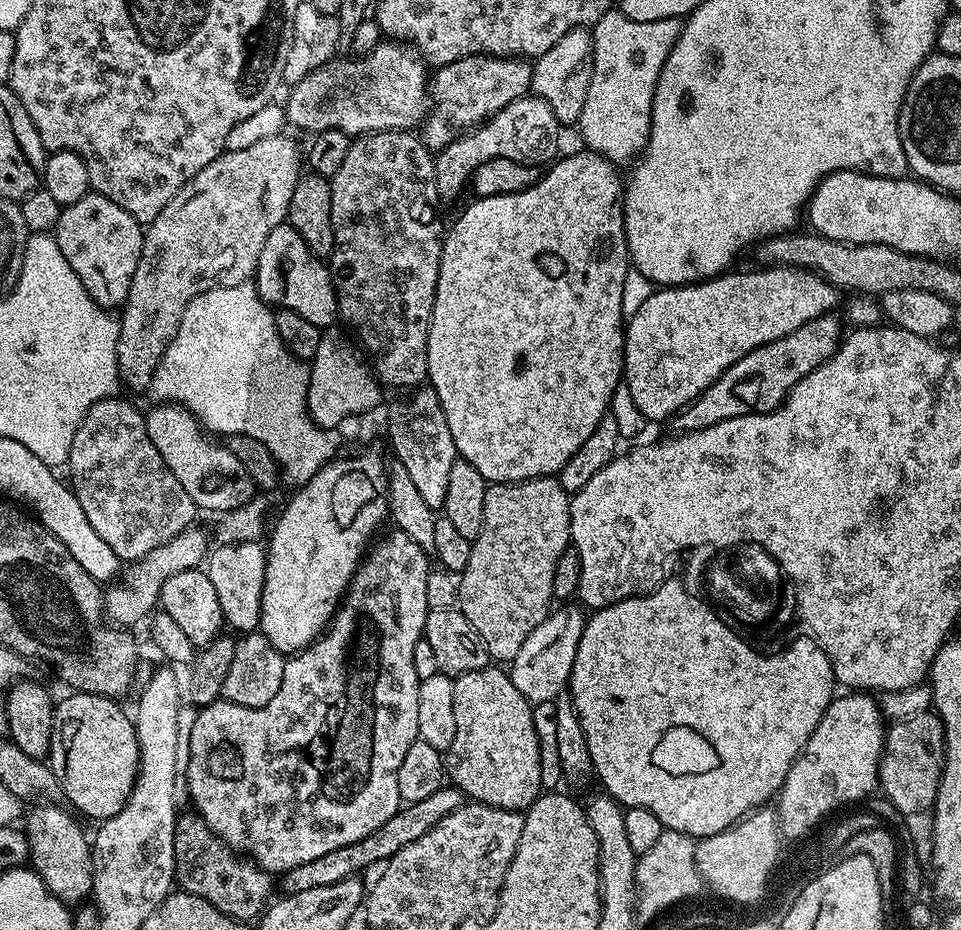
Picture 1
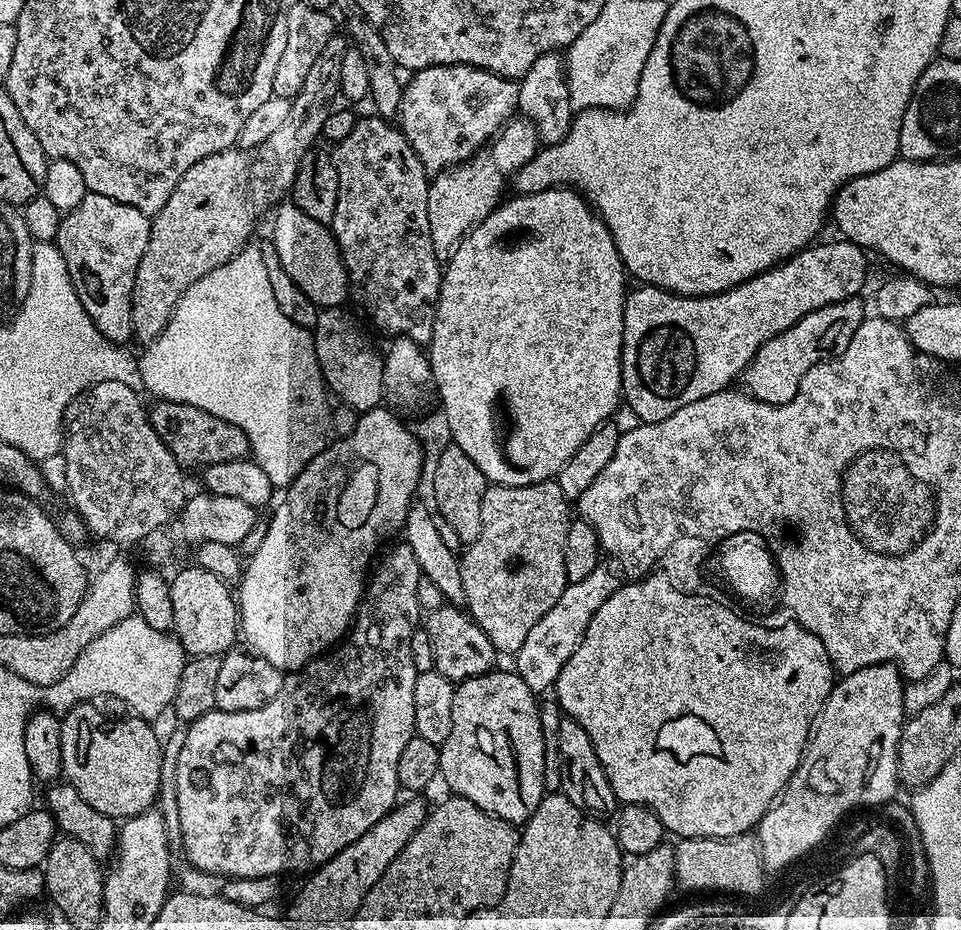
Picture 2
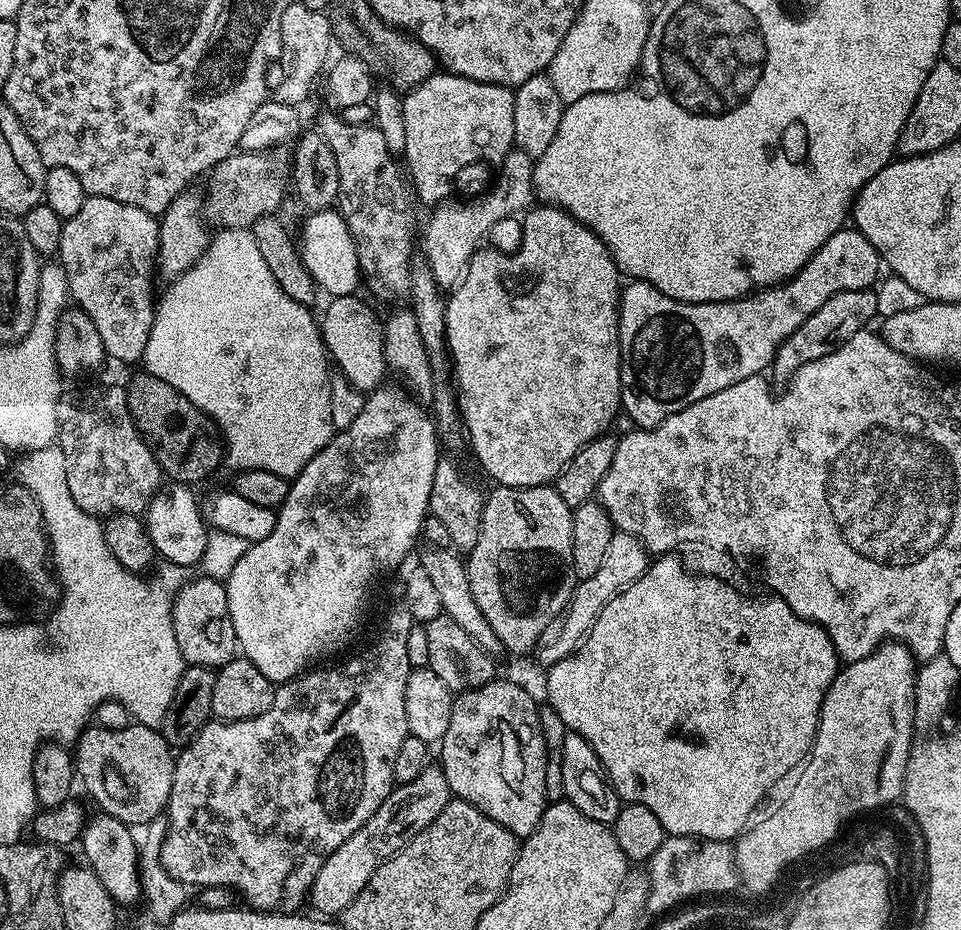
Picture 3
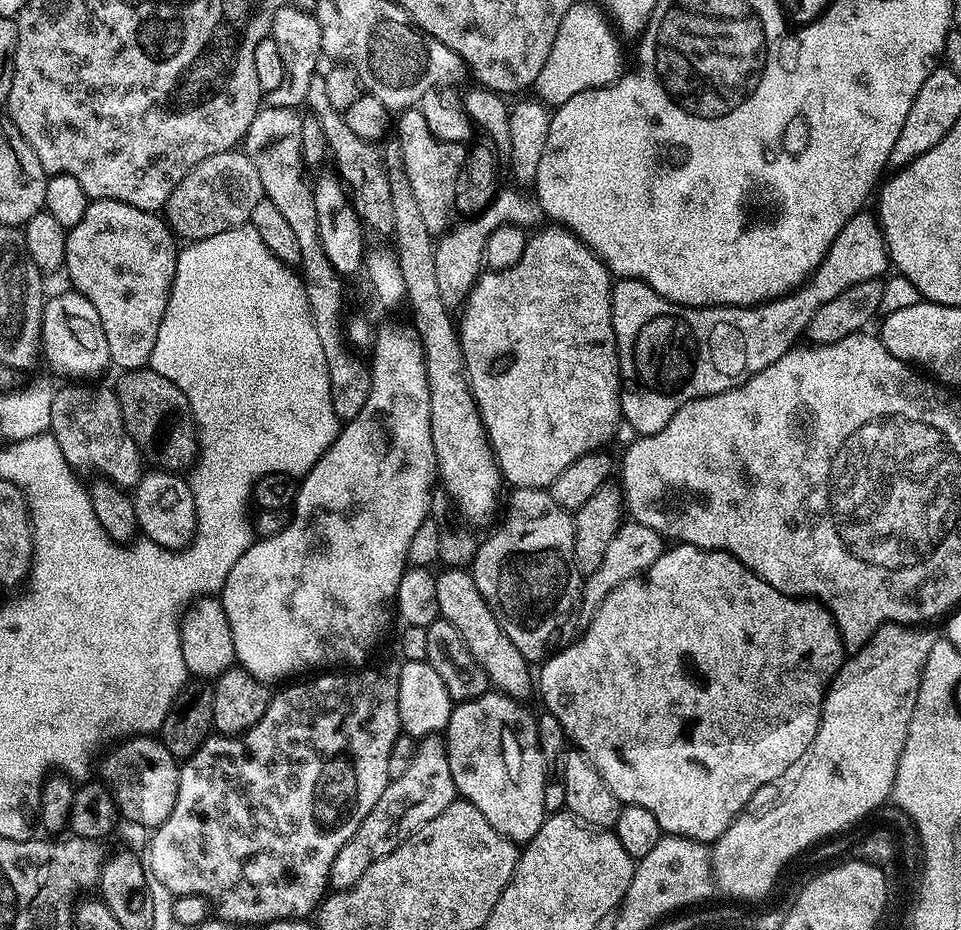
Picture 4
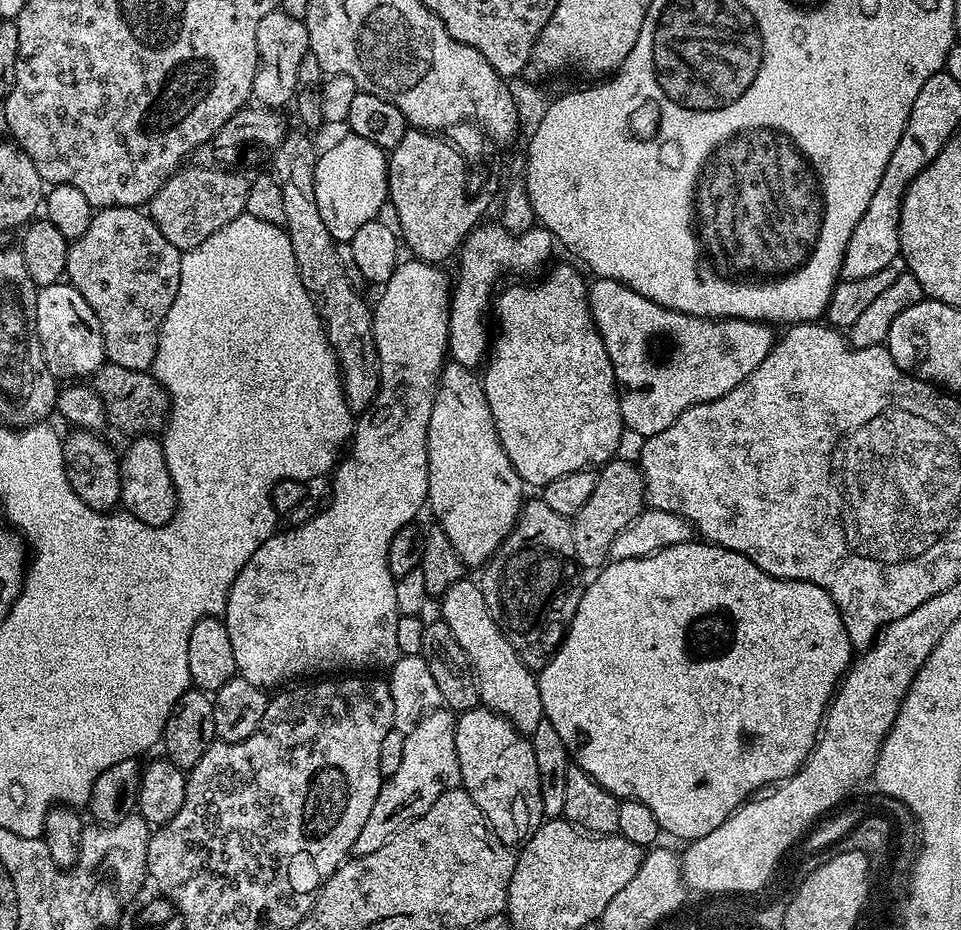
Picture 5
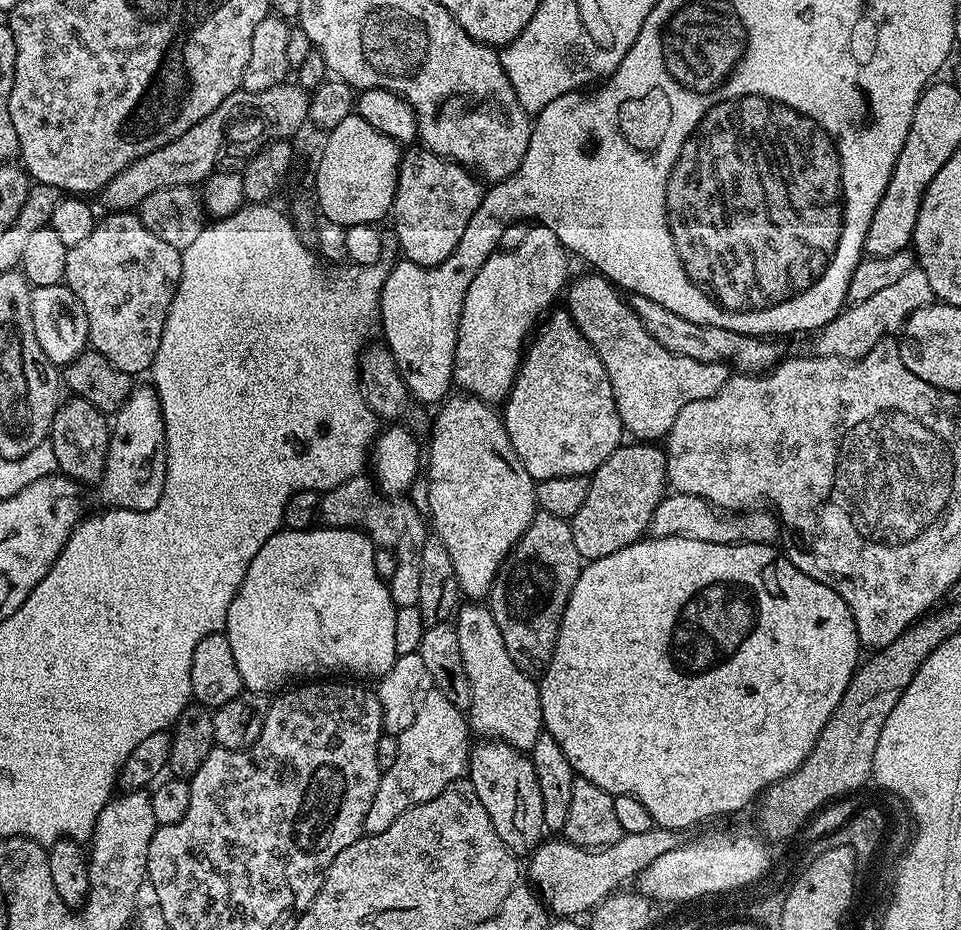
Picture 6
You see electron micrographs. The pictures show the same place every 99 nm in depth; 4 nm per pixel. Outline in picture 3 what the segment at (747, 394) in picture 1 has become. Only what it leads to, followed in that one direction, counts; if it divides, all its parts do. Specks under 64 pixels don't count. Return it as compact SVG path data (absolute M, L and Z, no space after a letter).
M872 288L862 290L842 290L842 294L834 294L834 298L826 298L786 342L782 342L780 349L776 351L776 356L770 365L771 379L787 382L792 379L797 368L806 366L806 362L814 362L826 354L830 354L838 346L842 346L854 334L865 331L869 327L871 320L875 321L876 315L876 294Z

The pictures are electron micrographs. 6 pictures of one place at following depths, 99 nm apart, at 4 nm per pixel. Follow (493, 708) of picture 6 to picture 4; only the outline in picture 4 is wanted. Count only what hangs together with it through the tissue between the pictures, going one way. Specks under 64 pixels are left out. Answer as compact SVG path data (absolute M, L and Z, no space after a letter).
M449 568L441 571L436 576L436 601L440 611L439 619L450 622L458 634L462 634L462 642L478 658L478 666L486 670L488 683L497 692L503 692L504 695L512 697L521 702L527 701L527 696L534 692L534 672L530 669L530 662L506 638L502 626L498 626L498 618L490 610L486 598L478 591L478 586L474 582L471 571L463 568Z

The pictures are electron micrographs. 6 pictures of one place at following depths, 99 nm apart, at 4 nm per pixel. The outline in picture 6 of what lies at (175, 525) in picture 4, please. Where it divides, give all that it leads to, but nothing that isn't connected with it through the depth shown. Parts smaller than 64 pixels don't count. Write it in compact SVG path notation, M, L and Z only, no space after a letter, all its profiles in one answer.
M133 387L132 395L118 409L114 419L110 424L104 475L98 481L100 496L105 500L108 508L145 512L158 506L162 498L168 457L164 450L162 410L155 388Z

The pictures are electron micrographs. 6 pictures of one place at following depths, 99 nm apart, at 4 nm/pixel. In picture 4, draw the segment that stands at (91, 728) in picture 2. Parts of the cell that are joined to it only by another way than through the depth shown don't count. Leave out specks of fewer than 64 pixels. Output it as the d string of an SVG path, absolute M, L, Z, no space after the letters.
M133 736L117 743L112 750L104 760L103 779L116 797L119 815L130 822L138 822L149 830L162 826L162 822L170 818L174 802L178 802L180 764L177 757L166 750L160 739L152 736Z

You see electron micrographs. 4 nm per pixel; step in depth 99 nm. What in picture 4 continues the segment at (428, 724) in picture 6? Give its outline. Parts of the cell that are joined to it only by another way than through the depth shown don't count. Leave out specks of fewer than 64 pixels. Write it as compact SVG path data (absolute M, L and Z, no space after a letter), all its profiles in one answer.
M439 735L425 736L416 745L416 753L398 778L388 781L386 790L382 790L382 798L374 802L374 810L362 818L362 826L358 826L356 833L338 850L338 858L334 858L334 866L330 877L333 889L348 888L378 858L386 858L406 838L410 838L430 818L438 818L446 806L450 806L458 798L454 786L454 774L450 774L450 758L448 747Z

